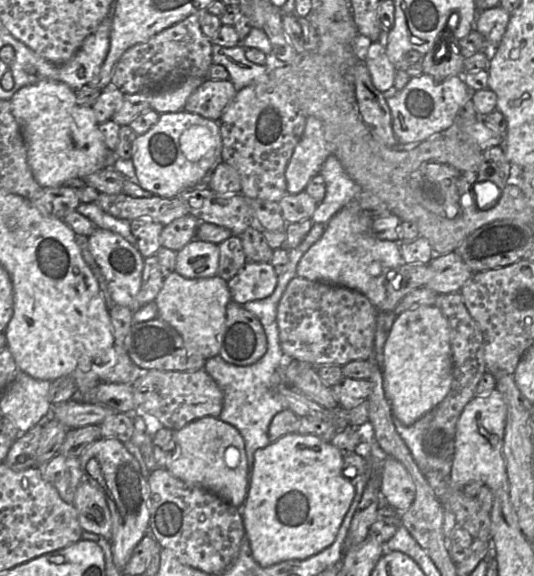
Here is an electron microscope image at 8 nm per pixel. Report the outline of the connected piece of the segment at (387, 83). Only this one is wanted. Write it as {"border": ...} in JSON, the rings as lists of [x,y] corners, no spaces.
{"border":[[[372,42],[367,50],[365,64],[369,70],[373,85],[382,93],[394,88],[396,67],[389,60],[385,46],[381,42]]]}

